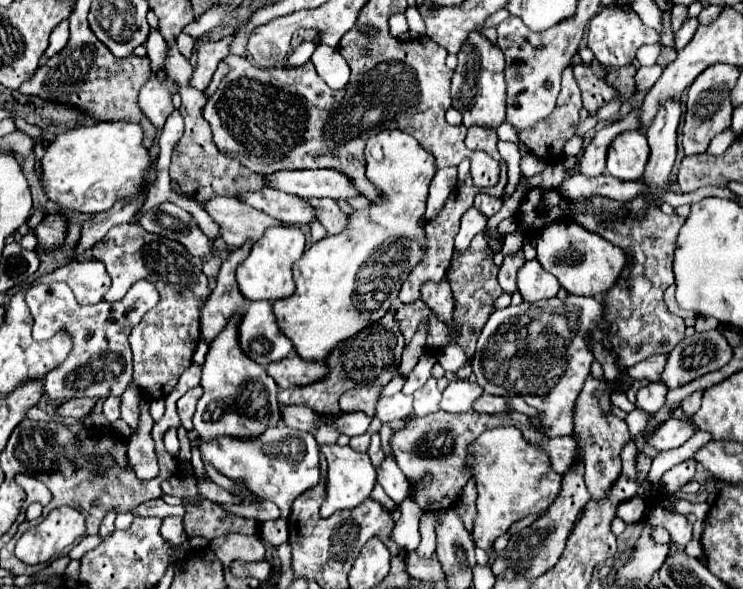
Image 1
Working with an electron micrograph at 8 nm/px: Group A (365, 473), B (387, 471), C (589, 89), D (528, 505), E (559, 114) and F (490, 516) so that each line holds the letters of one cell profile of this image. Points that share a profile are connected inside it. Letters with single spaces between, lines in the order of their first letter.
A
B
C
D F
E

